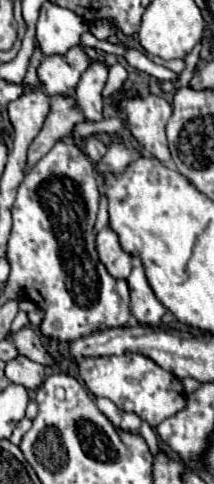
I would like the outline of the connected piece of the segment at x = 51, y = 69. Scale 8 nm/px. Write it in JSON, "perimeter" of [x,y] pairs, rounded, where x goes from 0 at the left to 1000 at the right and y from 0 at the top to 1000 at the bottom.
{"perimeter":[[[332,97],[304,114],[229,114],[173,138],[173,155],[192,163],[220,196],[341,196],[369,171],[379,151],[407,143],[416,118],[379,105],[379,97]]]}

